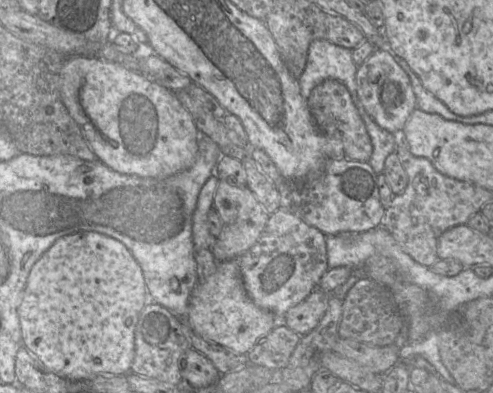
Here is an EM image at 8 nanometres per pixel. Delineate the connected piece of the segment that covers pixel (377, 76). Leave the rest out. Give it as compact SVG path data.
M375 48L356 73L357 95L364 109L379 127L391 133L402 131L411 113L417 108L410 78L394 56L387 48Z

